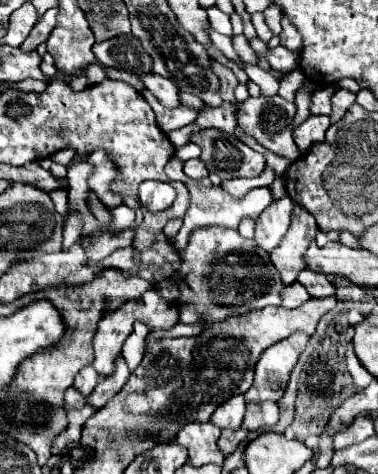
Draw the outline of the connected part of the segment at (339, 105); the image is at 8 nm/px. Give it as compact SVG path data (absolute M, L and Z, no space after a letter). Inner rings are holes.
M338 89L334 95L332 95L332 115L330 115L330 121L336 123L344 117L344 113L348 111L348 107L356 101L356 95L346 91L346 89Z

